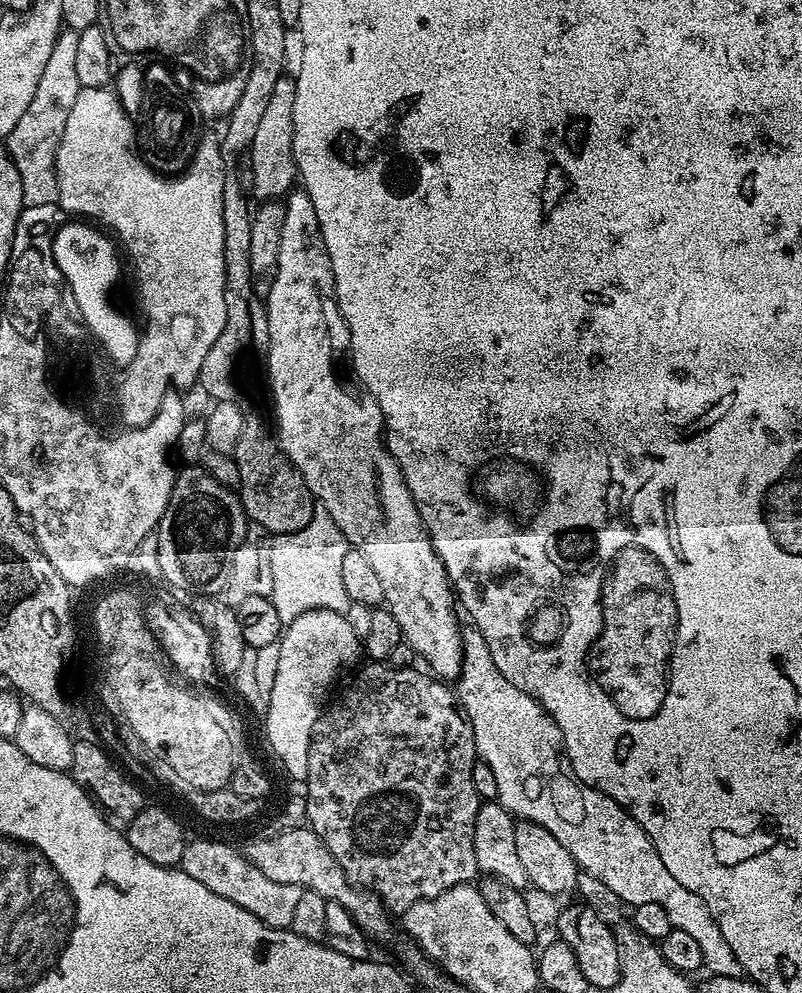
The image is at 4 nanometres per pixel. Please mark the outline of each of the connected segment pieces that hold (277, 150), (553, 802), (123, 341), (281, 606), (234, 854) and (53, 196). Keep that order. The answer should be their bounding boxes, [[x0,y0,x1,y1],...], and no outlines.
[[246,74,298,201],[454,626,746,976],[52,220,139,368],[266,507,350,624],[178,839,305,929],[6,28,80,207]]

